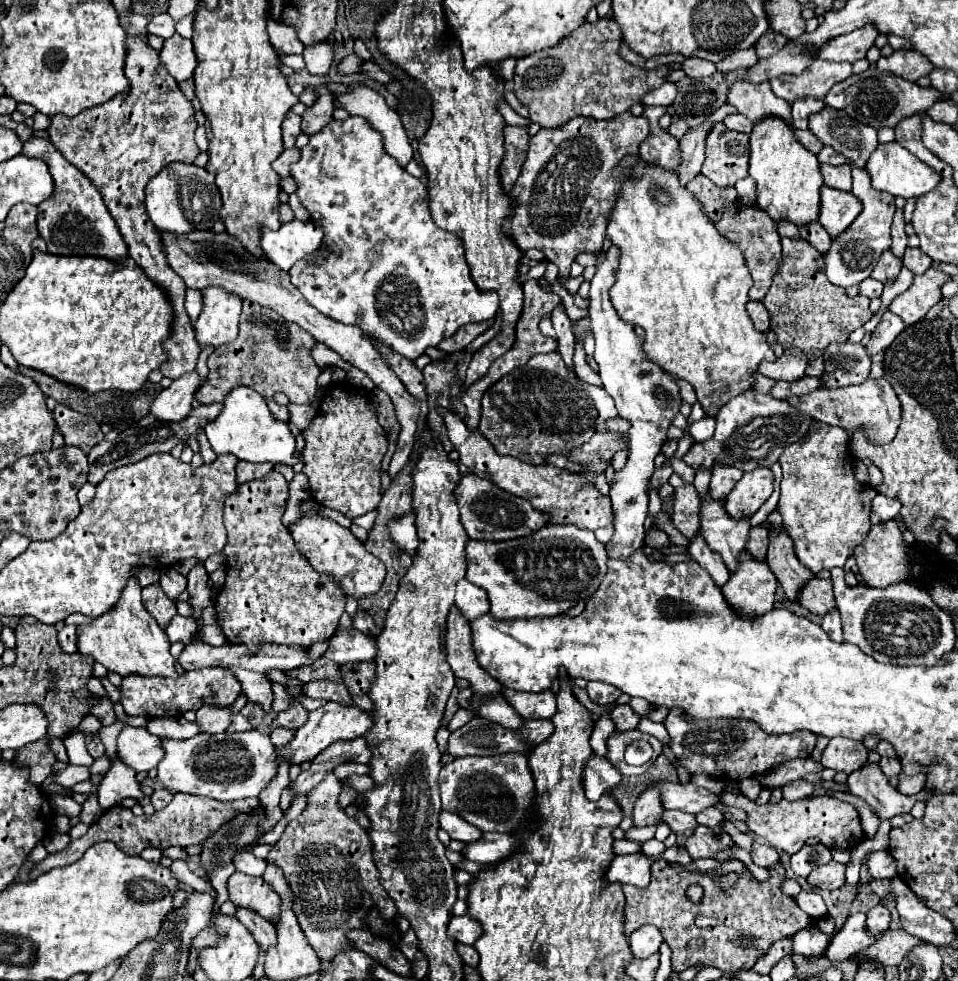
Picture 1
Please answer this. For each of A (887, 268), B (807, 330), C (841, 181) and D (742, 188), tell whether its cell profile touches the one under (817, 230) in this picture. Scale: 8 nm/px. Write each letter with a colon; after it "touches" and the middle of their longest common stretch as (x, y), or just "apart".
A: apart
B: touches (811, 244)
C: apart
D: apart

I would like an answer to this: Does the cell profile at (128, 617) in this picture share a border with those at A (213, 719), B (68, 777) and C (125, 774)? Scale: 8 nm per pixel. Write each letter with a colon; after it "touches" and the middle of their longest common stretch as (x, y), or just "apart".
A: apart
B: apart
C: apart

